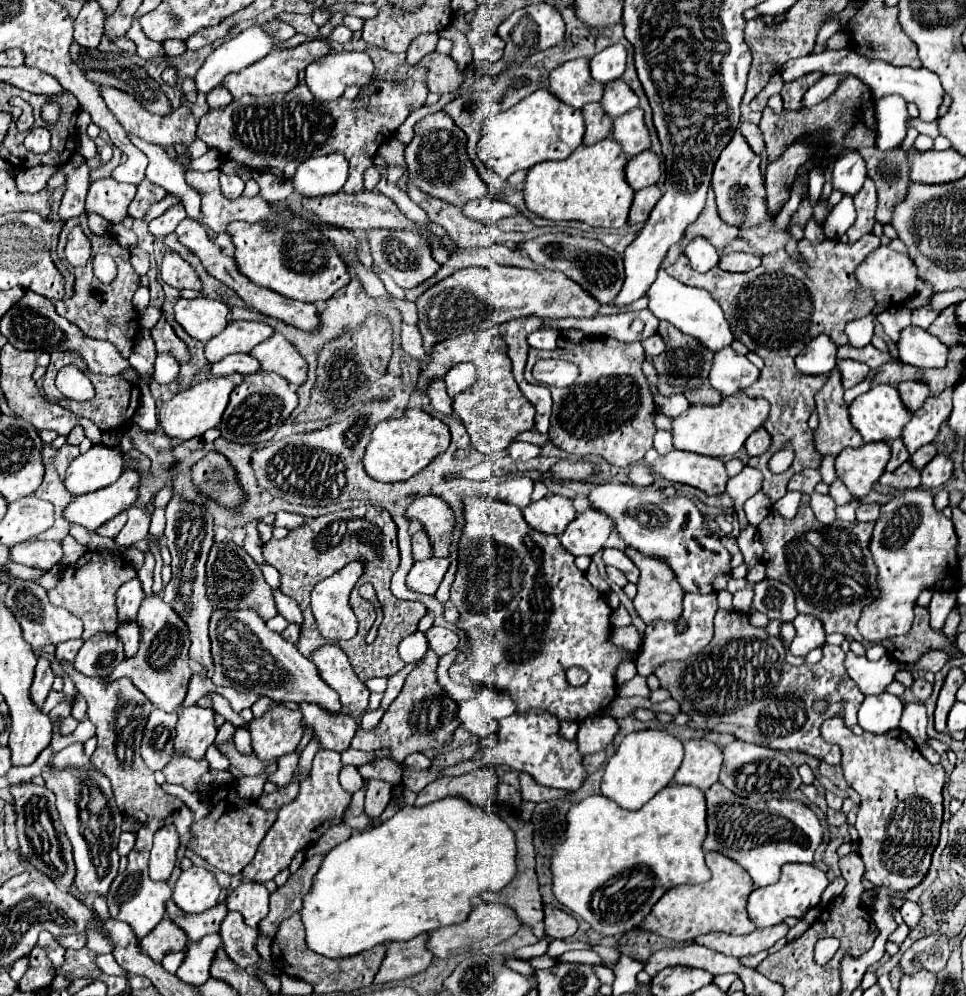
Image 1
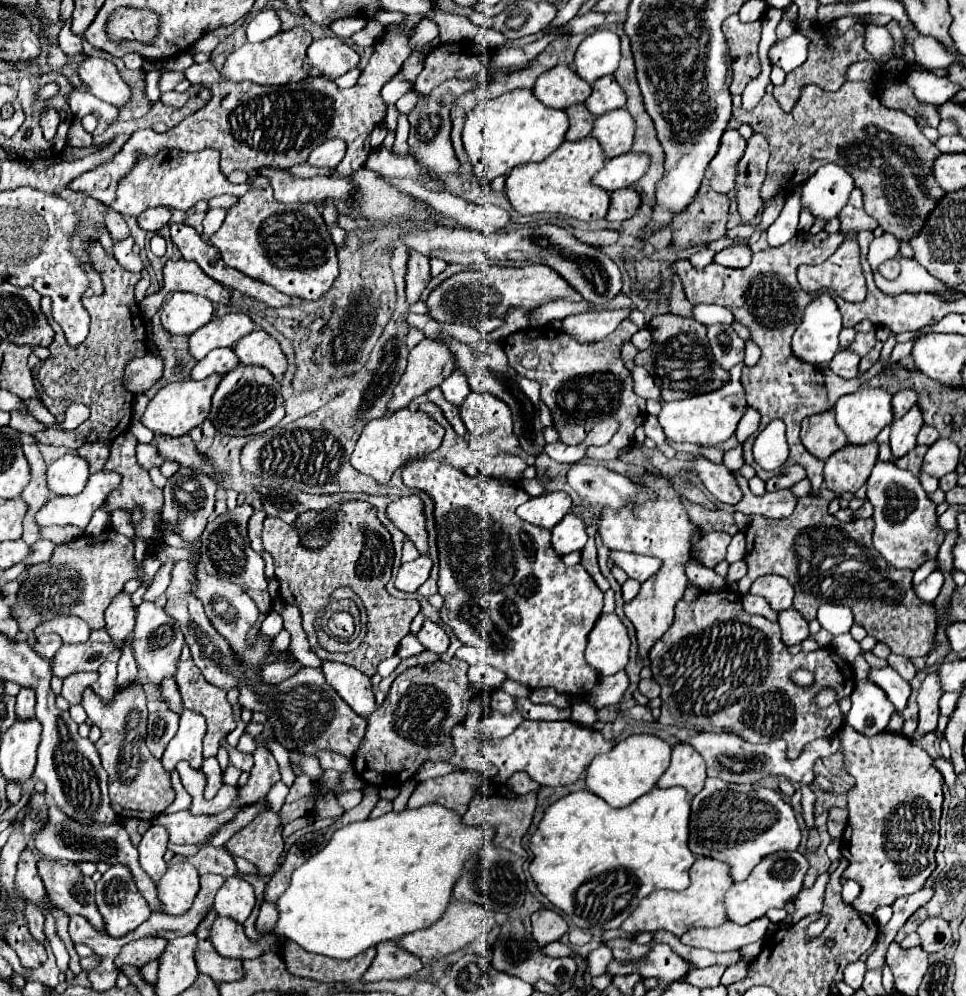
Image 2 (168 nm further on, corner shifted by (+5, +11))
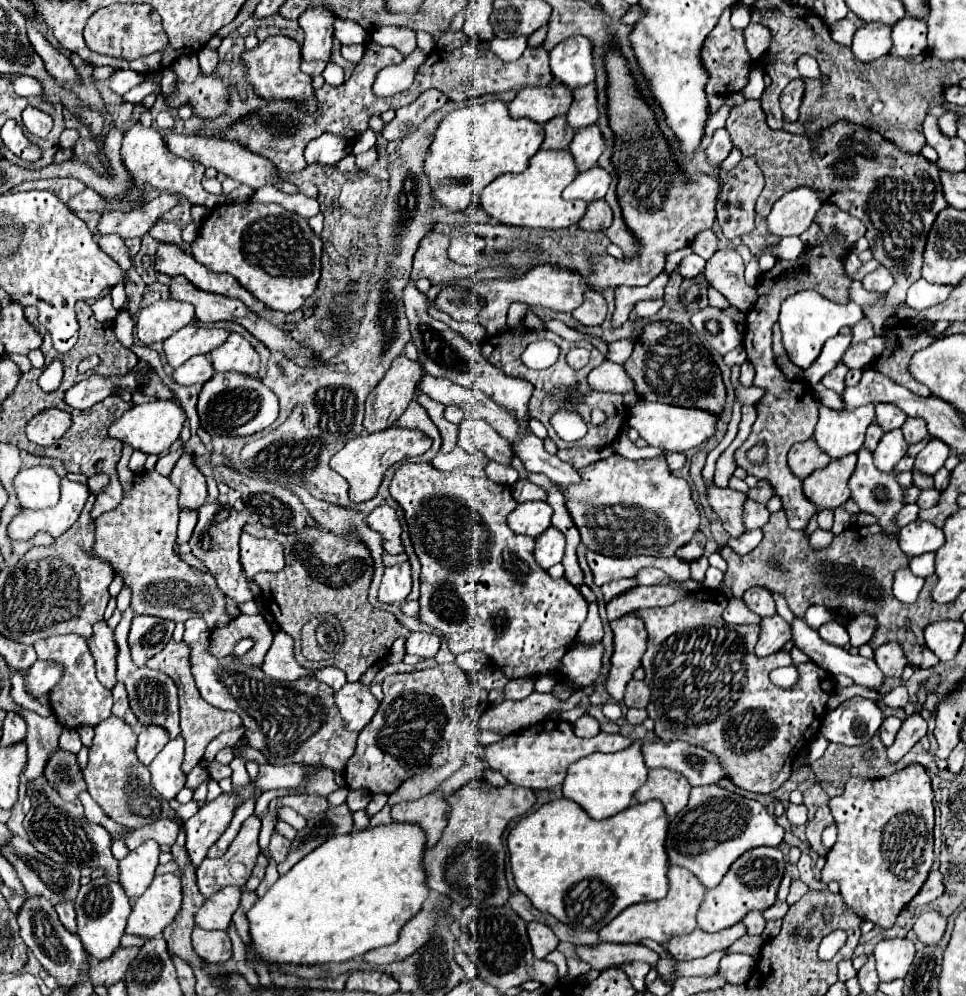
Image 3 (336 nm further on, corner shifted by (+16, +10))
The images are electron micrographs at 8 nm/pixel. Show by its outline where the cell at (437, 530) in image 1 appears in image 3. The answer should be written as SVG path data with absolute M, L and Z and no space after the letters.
M382 504L378 506L366 520L370 524L370 528L378 530L384 536L384 550L388 554L402 554L404 552L404 544L402 544L402 524L398 520L396 508Z

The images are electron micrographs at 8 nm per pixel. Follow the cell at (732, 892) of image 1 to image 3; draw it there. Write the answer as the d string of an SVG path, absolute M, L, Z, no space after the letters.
M670 866L668 878L670 878L670 890L666 898L628 906L604 930L600 930L600 940L630 944L630 942L640 942L644 938L650 938L650 940L656 940L658 944L666 944L672 936L692 932L696 928L696 912L704 900L706 886L700 884L700 880L692 872L680 866Z

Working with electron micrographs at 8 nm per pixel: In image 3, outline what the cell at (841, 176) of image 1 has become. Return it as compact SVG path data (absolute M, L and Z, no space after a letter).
M796 188L776 200L768 214L768 230L778 238L798 236L810 228L816 212L824 204L822 192L816 188Z

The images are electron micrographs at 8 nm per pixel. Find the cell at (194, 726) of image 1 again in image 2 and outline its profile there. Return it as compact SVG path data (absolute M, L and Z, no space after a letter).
M185 709L181 715L181 721L179 721L179 731L169 741L169 745L161 757L163 767L171 773L171 771L175 771L175 765L179 761L187 761L193 769L201 769L201 763L203 763L201 741L203 741L205 731L207 731L205 719L199 713Z

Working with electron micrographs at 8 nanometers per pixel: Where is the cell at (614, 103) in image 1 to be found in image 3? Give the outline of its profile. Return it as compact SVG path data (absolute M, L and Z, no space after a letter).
M588 84L584 88L574 88L574 102L566 114L568 124L578 130L584 126L596 124L600 110L598 110L598 96L596 96L596 84Z

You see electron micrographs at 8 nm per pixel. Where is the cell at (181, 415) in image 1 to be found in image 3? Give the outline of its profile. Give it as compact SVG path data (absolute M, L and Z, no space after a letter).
M150 400L150 402L144 402L140 406L134 406L130 408L120 420L116 420L108 434L118 438L120 442L126 442L130 444L132 448L138 448L146 454L160 454L164 452L166 448L172 446L172 442L178 440L182 428L184 428L184 422L186 422L186 414L184 414L184 408L176 402L176 400Z

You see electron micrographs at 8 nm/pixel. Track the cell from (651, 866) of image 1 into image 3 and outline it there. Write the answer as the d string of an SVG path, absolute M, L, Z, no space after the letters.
M560 798L524 816L510 830L508 852L514 882L538 910L552 914L572 930L600 932L600 928L610 924L610 920L614 920L624 908L638 902L660 900L668 894L668 854L664 848L666 834L668 818L660 800L648 800L642 804L636 802L612 818L594 820L576 802Z

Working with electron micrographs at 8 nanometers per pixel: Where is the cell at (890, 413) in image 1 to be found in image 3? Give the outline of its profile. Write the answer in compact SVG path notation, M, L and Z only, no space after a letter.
M864 404L854 410L832 410L828 406L820 406L820 420L816 424L814 438L826 454L832 458L842 458L862 448L866 428L872 422L874 404Z

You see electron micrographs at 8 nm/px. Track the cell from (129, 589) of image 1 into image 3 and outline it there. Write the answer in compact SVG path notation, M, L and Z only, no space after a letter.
M106 620L94 624L94 634L88 638L88 646L96 660L96 676L106 688L112 688L116 684L118 646L114 640L114 630L108 626Z

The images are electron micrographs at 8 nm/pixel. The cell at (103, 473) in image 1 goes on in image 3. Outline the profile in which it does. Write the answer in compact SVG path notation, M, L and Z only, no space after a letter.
M32 466L20 470L14 488L22 508L48 508L60 500L60 476L52 466Z

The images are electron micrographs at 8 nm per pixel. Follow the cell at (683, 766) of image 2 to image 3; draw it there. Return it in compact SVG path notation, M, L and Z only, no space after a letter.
M654 768L650 770L646 784L636 792L634 798L638 802L658 798L664 804L668 818L672 818L688 802L690 788L692 786L688 786L688 780L680 772L668 768Z

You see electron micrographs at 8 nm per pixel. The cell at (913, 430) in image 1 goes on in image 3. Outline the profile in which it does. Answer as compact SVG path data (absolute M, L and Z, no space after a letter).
M900 428L890 430L878 442L878 448L874 452L874 464L884 472L892 472L898 460L906 454L906 448L908 448L908 442L904 440L902 430Z

